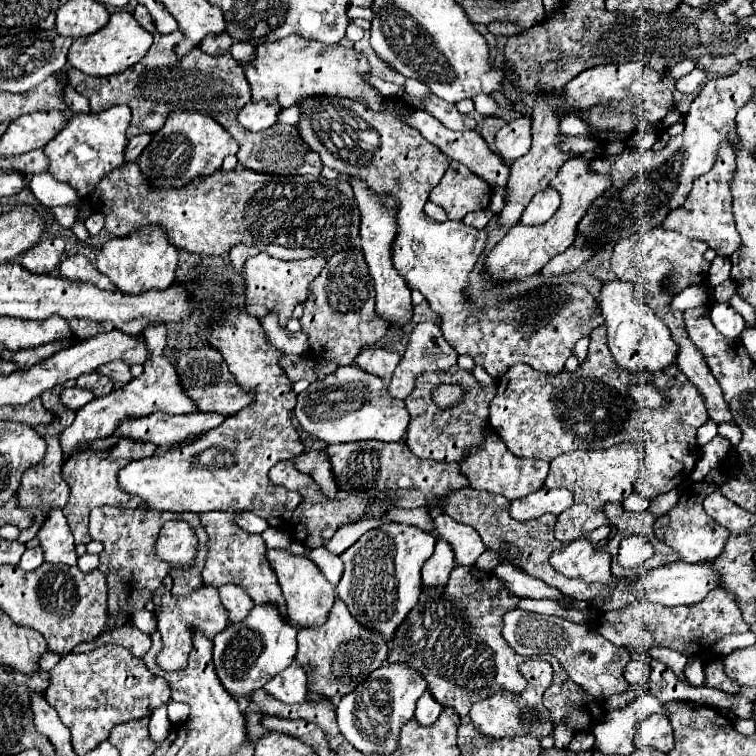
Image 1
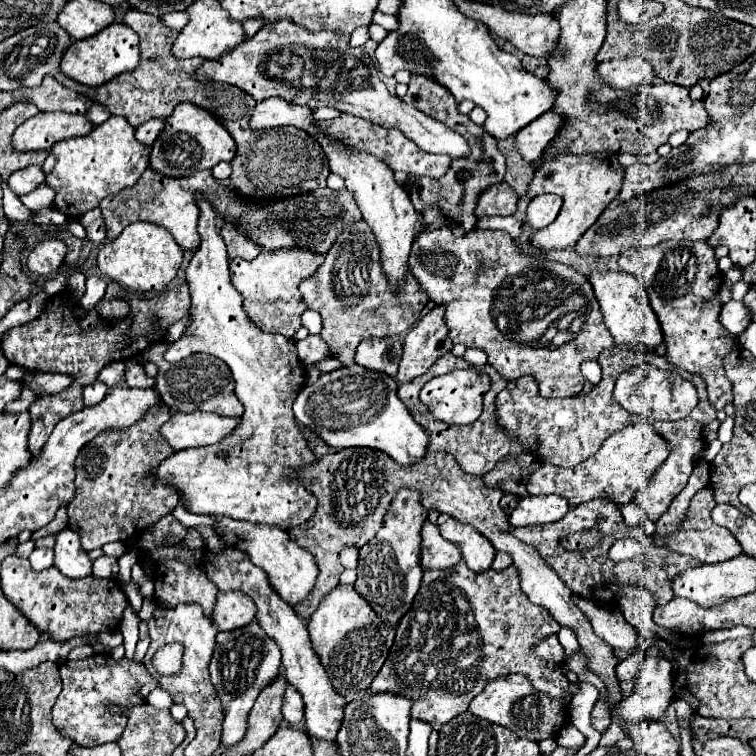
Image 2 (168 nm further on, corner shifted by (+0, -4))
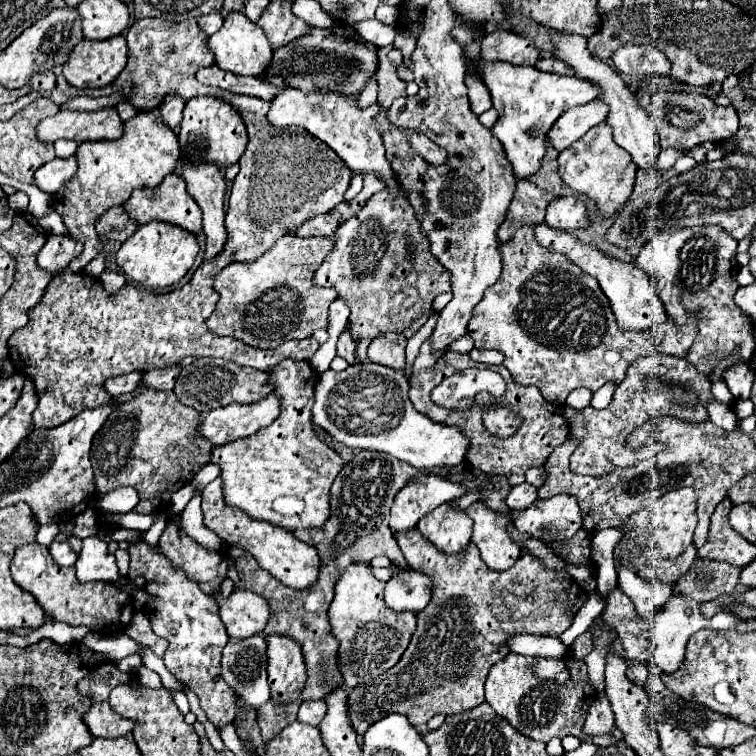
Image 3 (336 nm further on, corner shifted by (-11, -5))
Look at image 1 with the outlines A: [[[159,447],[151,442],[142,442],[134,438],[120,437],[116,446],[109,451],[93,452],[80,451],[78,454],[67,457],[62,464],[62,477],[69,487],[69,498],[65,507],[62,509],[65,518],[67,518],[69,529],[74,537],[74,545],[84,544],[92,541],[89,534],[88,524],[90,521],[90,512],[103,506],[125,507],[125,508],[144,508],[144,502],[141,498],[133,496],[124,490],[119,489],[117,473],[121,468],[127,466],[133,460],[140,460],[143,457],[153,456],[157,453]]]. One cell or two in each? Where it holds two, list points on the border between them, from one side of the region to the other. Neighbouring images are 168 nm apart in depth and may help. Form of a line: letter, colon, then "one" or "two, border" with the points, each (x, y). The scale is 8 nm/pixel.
A: one

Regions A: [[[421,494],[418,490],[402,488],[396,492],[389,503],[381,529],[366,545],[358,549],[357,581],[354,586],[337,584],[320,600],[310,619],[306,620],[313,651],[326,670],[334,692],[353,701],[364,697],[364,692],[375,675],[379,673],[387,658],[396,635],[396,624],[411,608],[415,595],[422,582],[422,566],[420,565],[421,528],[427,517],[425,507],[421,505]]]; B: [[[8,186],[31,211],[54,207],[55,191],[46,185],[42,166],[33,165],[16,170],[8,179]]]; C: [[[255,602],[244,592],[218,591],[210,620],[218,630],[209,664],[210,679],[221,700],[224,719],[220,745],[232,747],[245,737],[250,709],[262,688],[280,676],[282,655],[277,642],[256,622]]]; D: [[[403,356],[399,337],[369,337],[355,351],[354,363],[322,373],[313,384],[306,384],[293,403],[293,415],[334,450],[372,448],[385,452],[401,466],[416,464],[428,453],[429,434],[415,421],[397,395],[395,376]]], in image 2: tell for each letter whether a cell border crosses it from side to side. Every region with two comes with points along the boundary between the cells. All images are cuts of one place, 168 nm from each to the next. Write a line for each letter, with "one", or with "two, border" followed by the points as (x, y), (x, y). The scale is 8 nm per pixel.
A: two, border (355, 586), (356, 591), (379, 616), (395, 625)
B: two, border (45, 183), (41, 183), (28, 193), (21, 194), (18, 197)
C: two, border (255, 621), (235, 629), (218, 632)
D: two, border (354, 363), (356, 362), (368, 369), (381, 371), (394, 377)

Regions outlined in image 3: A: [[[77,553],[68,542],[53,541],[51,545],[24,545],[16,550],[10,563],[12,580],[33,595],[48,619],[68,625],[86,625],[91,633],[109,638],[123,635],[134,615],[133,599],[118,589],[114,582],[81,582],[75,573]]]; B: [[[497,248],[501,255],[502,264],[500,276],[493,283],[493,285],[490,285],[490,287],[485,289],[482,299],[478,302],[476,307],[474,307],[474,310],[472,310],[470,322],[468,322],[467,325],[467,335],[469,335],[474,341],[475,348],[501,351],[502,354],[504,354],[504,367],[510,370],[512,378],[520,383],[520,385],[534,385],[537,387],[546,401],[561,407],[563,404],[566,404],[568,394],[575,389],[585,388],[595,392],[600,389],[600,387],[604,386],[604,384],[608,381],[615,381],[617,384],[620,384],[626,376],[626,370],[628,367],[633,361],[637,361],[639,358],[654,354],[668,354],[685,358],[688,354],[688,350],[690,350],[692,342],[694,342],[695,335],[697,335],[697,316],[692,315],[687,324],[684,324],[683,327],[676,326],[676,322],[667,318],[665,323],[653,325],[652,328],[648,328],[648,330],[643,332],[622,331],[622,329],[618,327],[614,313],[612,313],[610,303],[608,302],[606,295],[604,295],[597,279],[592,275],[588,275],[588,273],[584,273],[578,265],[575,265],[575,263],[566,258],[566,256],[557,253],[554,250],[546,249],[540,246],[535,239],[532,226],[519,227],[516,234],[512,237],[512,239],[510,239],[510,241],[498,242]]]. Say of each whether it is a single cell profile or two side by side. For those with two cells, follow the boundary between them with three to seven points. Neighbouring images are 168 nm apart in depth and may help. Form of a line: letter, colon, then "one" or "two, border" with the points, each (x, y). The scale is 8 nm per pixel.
A: two, border (48, 547), (51, 558), (57, 564), (61, 566), (74, 566)
B: one

